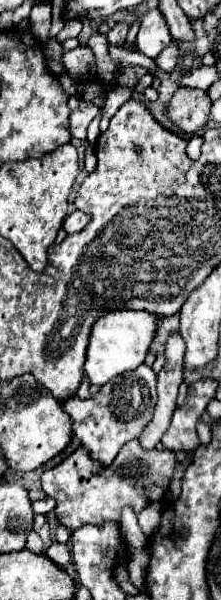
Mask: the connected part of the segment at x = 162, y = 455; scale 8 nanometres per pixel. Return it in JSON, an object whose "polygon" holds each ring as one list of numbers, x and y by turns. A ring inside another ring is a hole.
{"polygon":[[133,439,119,451,111,467,95,467,95,461,89,457,87,449,79,447,63,463,45,471,41,483,43,491,57,501,55,515,59,523,75,531,83,525,103,525,105,521,119,523,123,507,131,507,135,515,139,515,149,503,163,501,177,467,179,461,173,451,143,451,143,447,139,447,139,439]]}

